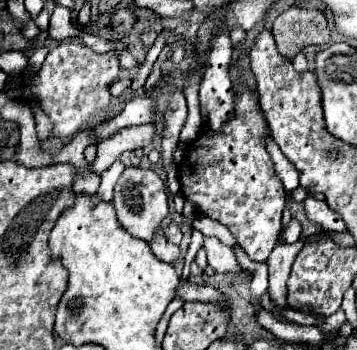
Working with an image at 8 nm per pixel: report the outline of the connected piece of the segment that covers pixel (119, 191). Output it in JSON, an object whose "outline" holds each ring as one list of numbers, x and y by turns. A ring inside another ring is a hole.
{"outline":[[126,168,114,186,114,208,120,224,132,234,150,242,160,228,162,220,168,216,168,200,164,194,164,182,154,170,146,168]]}

